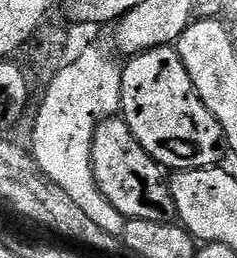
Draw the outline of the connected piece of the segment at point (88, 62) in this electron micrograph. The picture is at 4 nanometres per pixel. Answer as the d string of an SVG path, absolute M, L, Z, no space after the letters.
M102 43L90 45L80 59L69 62L48 82L46 94L34 117L29 148L43 177L60 187L97 227L120 237L127 218L122 217L108 199L104 199L92 171L92 139L96 135L96 127L101 121L115 116L122 107L123 66L114 62L115 54L107 49Z

